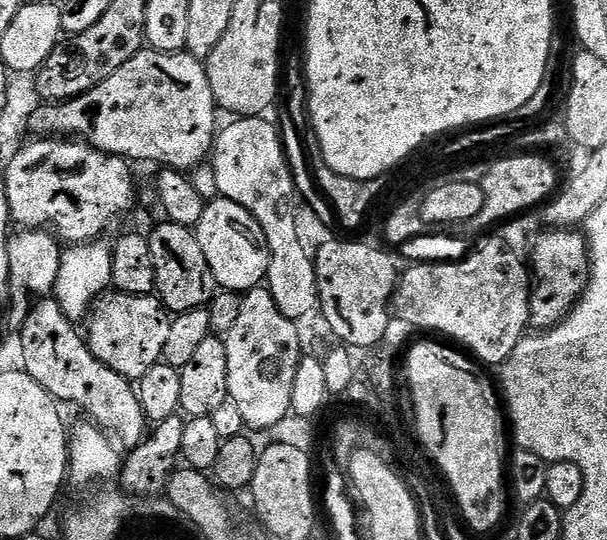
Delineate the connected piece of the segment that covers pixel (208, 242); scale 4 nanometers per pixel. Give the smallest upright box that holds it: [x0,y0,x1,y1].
[197,199,271,295]

